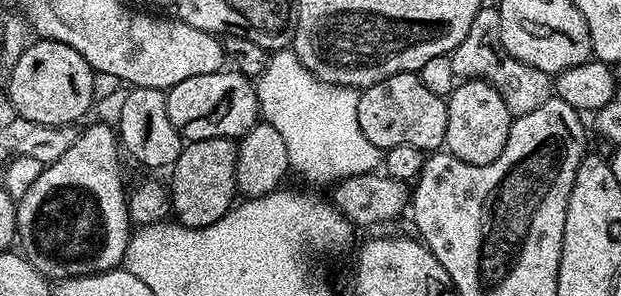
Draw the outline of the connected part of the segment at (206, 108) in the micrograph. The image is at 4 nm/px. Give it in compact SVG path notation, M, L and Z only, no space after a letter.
M233 69L212 74L197 74L166 91L168 117L185 140L208 140L212 137L240 139L260 117L257 90L245 75Z

